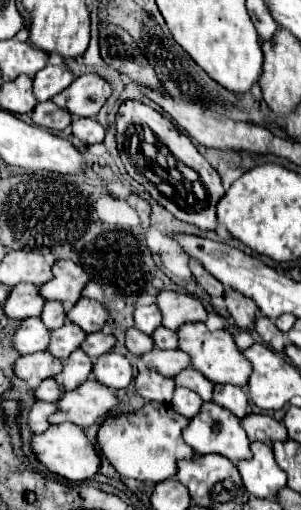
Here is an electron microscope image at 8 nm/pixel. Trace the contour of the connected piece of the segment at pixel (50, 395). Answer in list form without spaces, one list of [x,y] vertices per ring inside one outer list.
[[[48,378],[48,380],[44,380],[44,382],[34,390],[34,394],[36,394],[38,400],[58,402],[60,396],[62,396],[62,390],[60,390],[60,386],[54,382],[54,378]]]

